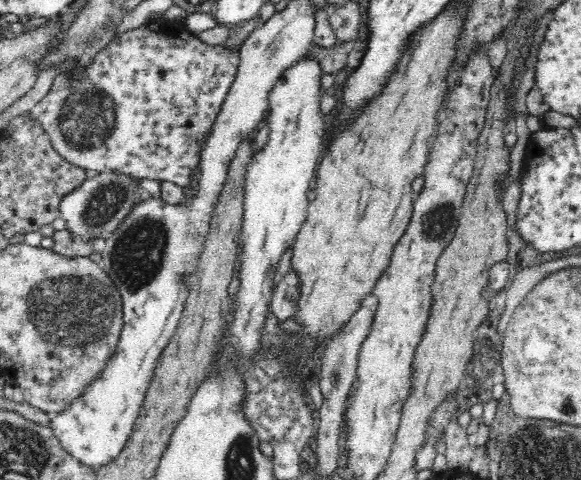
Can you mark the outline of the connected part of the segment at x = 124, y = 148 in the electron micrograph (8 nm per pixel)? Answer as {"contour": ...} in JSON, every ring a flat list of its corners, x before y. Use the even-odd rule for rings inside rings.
{"contour":[[148,20,132,30,126,30,118,35,100,54,95,58,93,65,81,74,81,77,66,77,66,75,56,75,53,80,50,92,31,110,31,114,39,120,49,134,50,142,56,152,64,157,70,164,94,172,118,173,133,176,135,179,148,178,157,181,170,181,178,186,186,188,194,178,195,167,198,164,198,154,202,150,204,138,211,123,215,120,224,98,228,95,230,84,234,80,237,66,239,65,239,51,233,47,225,46,224,43,210,46,198,38,197,33,178,26,175,22,161,20]]}

